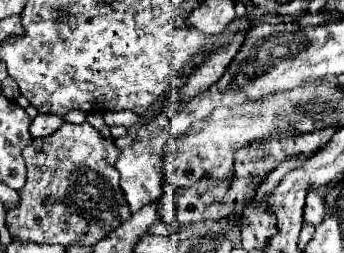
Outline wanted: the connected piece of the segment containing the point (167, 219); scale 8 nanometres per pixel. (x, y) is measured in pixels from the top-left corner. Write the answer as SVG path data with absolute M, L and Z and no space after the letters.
M164 182L164 194L160 198L160 210L158 210L158 214L162 214L160 222L164 222L166 226L172 228L170 236L176 236L180 232L180 222L176 218L176 212L178 212L178 204L176 204L174 188L168 182Z

